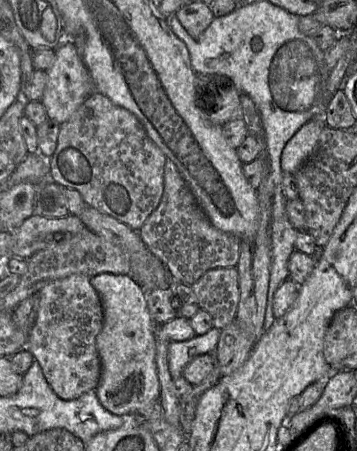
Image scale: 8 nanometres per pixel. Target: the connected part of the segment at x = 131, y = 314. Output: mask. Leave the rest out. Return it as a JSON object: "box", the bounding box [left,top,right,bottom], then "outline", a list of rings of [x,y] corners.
{"box":[90,273,159,416],"outline":[[[102,273],[90,278],[103,308],[103,327],[96,337],[101,372],[95,393],[110,413],[123,416],[159,401],[155,325],[147,309],[146,292],[129,276]]]}

